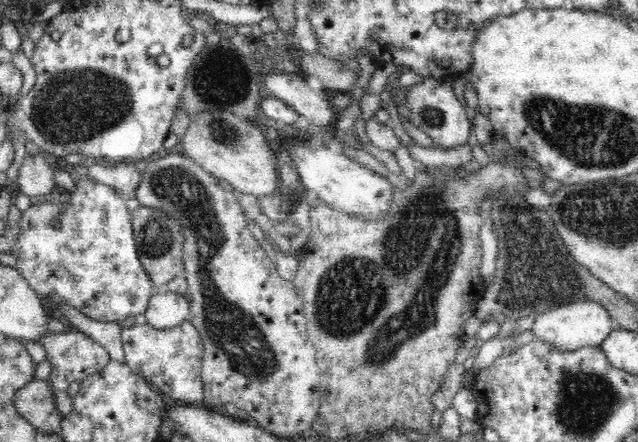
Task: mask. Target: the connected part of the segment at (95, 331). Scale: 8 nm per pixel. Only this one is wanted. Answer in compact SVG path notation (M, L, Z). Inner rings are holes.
M61 306L61 312L68 317L75 330L82 331L92 340L100 343L108 351L110 360L124 363L124 349L122 349L121 332L123 327L120 321L98 322L80 313L76 308Z

